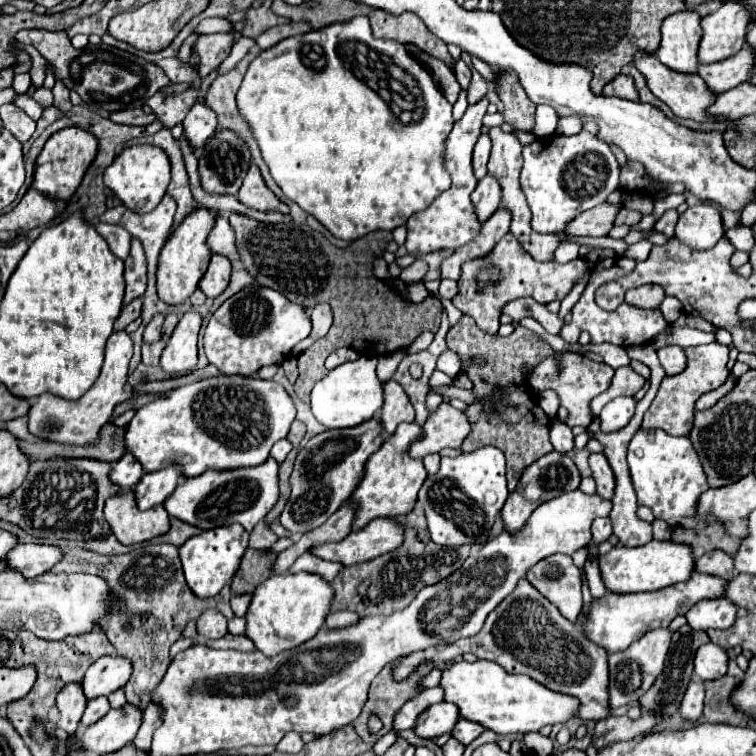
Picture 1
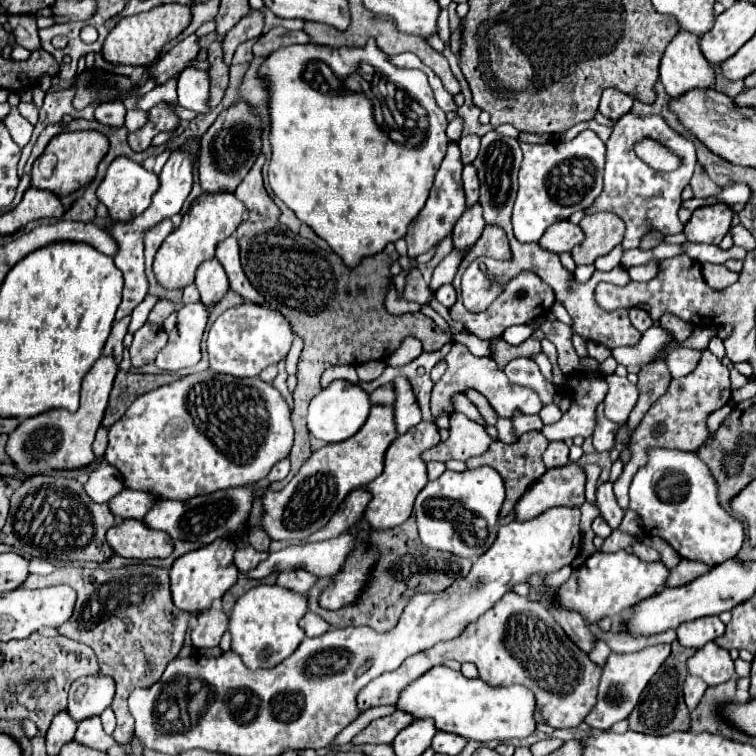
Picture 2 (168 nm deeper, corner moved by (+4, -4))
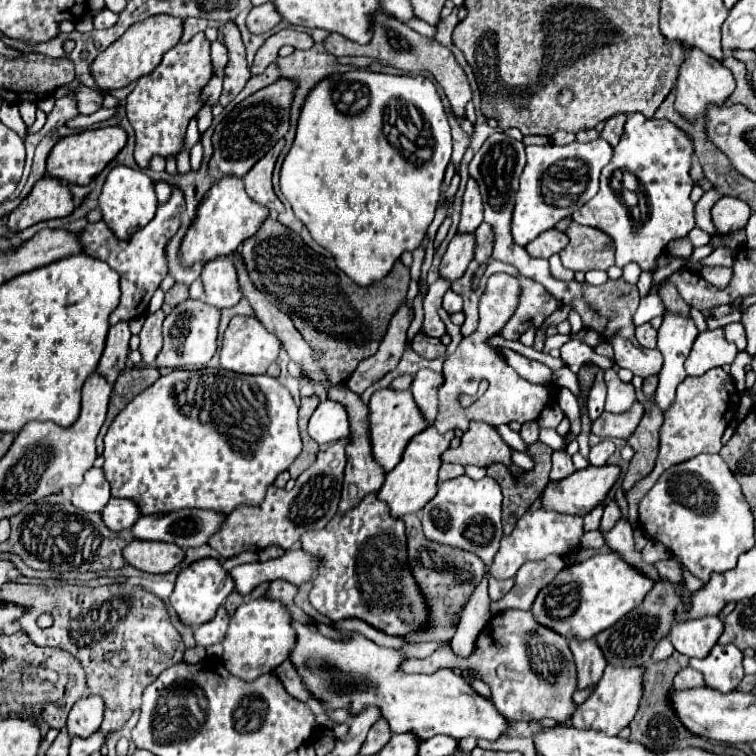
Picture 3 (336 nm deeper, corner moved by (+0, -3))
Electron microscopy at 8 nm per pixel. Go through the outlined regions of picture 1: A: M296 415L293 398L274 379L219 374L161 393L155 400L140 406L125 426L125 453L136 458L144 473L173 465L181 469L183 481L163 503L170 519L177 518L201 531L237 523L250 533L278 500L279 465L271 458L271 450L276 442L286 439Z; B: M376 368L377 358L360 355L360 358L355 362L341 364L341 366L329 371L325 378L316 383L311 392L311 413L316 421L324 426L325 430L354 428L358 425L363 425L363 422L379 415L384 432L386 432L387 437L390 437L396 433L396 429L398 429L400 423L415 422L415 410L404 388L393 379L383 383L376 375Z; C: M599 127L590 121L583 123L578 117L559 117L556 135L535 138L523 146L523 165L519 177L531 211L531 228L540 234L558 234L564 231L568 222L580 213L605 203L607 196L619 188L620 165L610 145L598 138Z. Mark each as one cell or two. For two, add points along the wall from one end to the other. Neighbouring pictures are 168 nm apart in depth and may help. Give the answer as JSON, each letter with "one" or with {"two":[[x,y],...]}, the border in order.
{"A":{"two":[[270,457],[262,464],[252,467],[226,470],[208,469],[198,476],[184,478]]},"B":{"two":[[383,383],[383,401],[378,412],[379,414]]},"C":{"two":[[583,123],[577,133],[556,135]]}}

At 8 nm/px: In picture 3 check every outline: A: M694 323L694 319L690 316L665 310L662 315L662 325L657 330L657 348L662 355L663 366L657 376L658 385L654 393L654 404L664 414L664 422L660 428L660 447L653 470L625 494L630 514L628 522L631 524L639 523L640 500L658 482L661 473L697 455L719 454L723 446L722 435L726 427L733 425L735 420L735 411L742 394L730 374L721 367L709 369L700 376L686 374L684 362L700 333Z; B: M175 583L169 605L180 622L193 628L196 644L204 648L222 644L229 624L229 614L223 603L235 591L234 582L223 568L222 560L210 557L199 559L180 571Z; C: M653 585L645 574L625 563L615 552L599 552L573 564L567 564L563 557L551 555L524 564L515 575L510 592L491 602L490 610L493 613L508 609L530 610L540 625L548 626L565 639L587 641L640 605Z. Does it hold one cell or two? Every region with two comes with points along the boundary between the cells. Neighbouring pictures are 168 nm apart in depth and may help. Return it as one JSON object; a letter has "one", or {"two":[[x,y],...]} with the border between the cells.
{"A":{"two":[[687,376],[677,386],[674,399],[664,411],[664,414]]},"B":{"two":[[222,606],[209,620],[192,627]]},"C":{"two":[[567,564],[536,593],[529,606],[530,609]]}}

